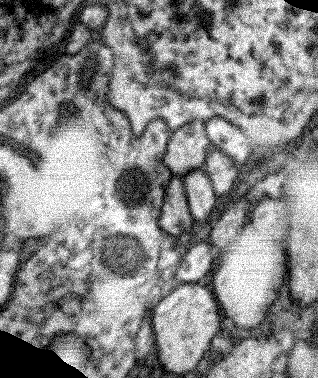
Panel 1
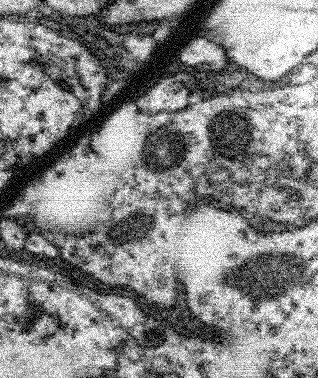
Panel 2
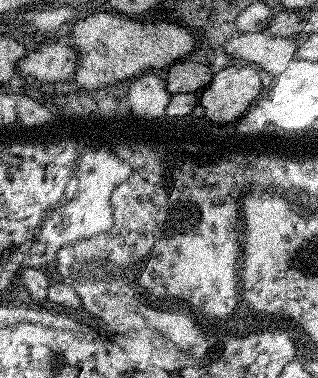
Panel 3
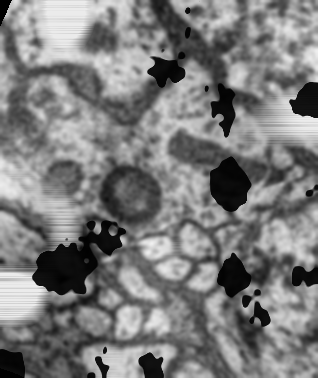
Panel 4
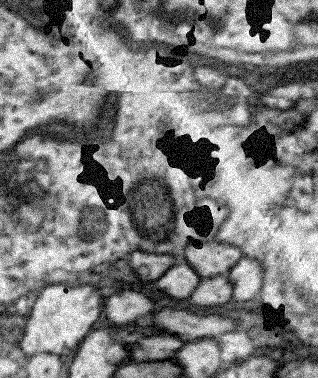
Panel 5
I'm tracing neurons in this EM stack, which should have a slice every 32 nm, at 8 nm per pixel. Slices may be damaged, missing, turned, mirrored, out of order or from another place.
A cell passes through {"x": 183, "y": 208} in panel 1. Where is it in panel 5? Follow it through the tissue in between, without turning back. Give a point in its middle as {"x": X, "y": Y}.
{"x": 147, "y": 265}

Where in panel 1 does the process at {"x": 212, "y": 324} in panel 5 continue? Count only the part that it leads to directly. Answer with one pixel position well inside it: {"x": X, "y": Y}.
{"x": 232, "y": 219}

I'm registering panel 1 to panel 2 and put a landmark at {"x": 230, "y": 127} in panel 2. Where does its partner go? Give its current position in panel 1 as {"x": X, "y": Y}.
{"x": 128, "y": 258}

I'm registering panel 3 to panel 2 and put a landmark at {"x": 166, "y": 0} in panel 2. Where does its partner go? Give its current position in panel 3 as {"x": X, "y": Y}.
{"x": 138, "y": 52}

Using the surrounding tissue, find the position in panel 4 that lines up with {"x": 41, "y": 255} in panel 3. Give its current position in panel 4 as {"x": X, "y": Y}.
{"x": 316, "y": 179}

